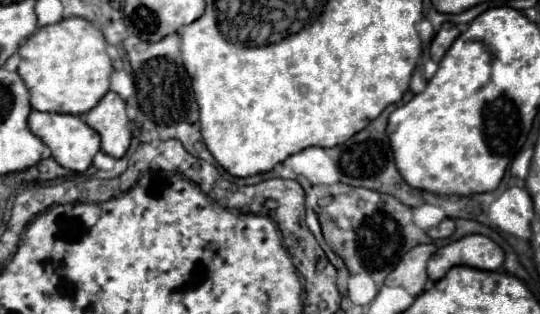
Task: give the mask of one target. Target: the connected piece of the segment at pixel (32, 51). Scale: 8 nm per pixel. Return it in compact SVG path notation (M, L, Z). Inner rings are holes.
M68 17L60 23L40 27L36 29L28 41L20 47L20 65L18 73L24 79L28 91L30 91L30 105L32 109L40 112L70 113L70 115L82 115L90 111L110 89L110 75L112 75L112 59L106 51L108 43L100 29L96 29L90 21L82 17Z

